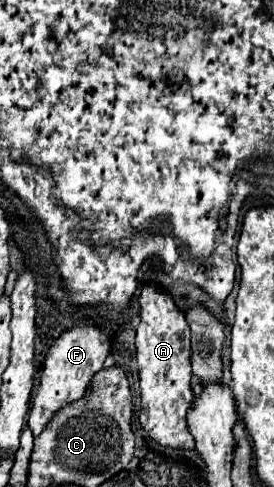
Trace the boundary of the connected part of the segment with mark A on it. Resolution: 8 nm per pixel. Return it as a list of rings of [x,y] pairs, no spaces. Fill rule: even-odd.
[[[145,283],[141,297],[141,323],[137,327],[137,365],[141,409],[139,423],[143,431],[159,445],[169,449],[193,449],[195,441],[187,427],[187,411],[191,409],[191,339],[185,315],[175,307],[171,295],[161,293],[155,283]]]

